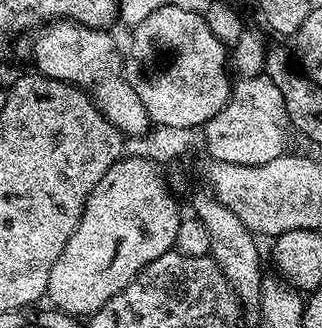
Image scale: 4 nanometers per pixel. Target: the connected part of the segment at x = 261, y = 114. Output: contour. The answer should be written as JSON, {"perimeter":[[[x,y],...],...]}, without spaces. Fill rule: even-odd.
{"perimeter":[[[263,73],[237,80],[226,107],[209,119],[202,127],[202,133],[211,160],[227,165],[260,166],[268,165],[285,154],[291,129],[281,89],[271,76]]]}

